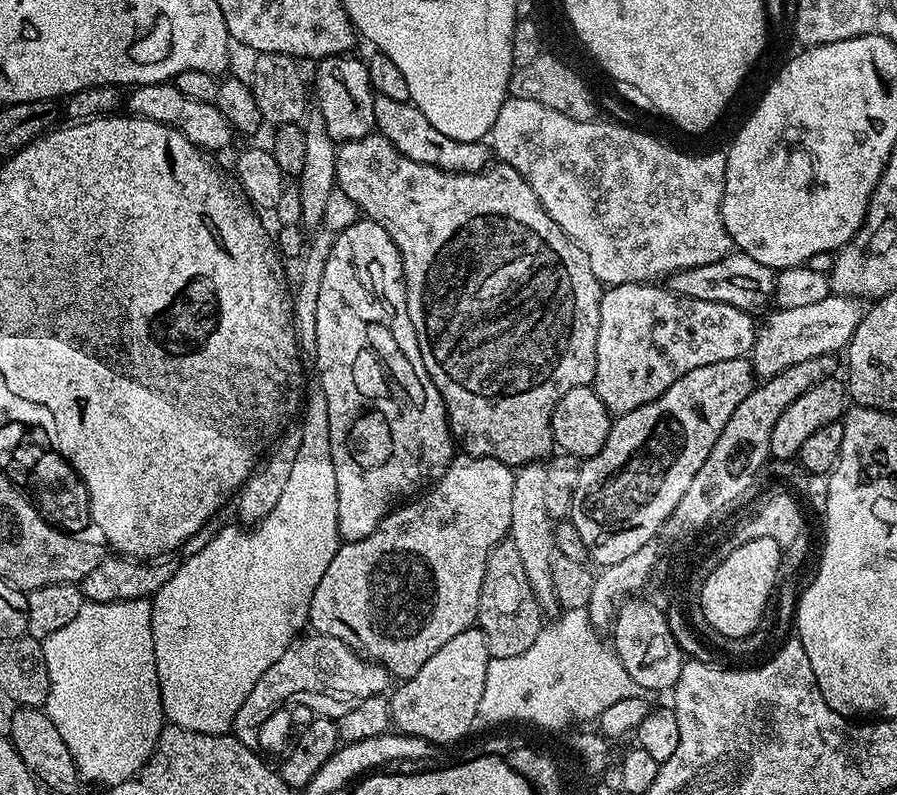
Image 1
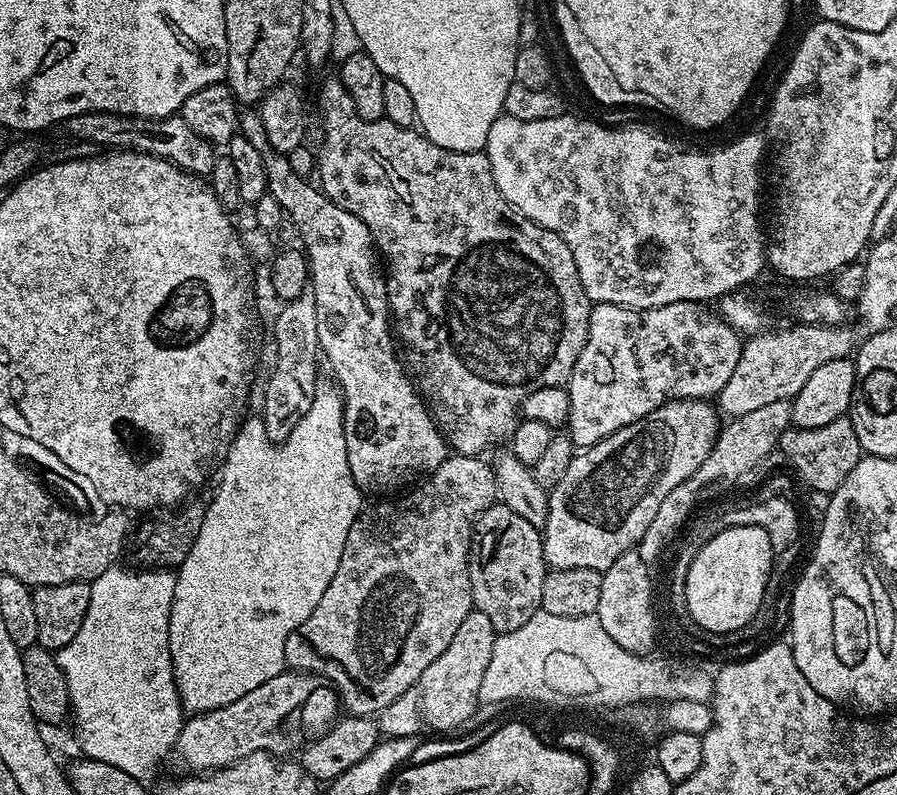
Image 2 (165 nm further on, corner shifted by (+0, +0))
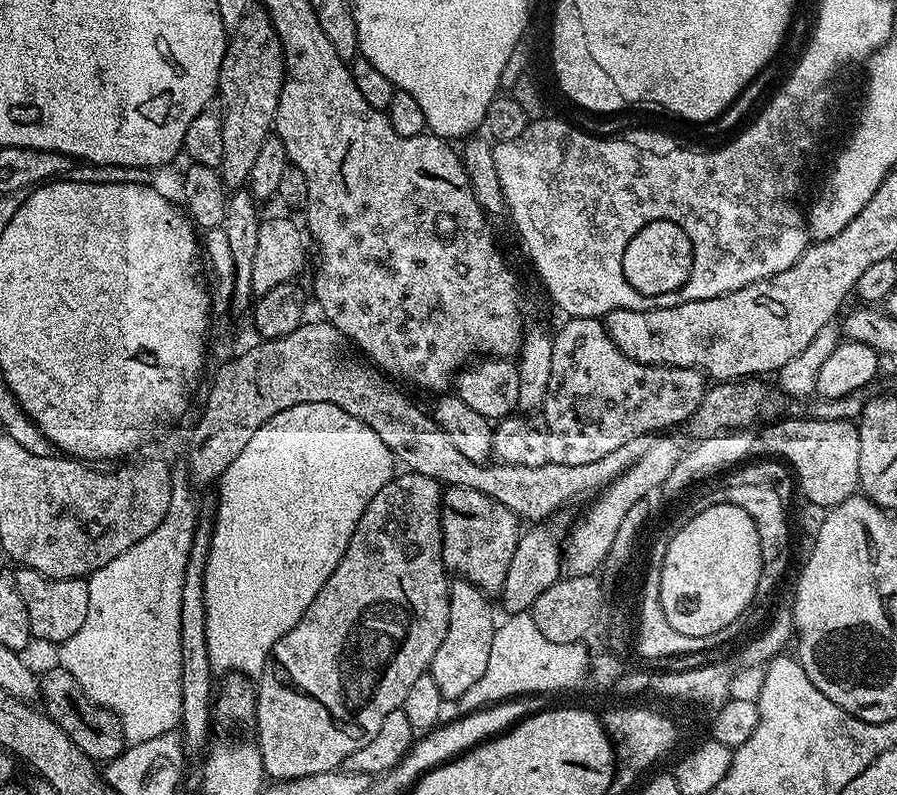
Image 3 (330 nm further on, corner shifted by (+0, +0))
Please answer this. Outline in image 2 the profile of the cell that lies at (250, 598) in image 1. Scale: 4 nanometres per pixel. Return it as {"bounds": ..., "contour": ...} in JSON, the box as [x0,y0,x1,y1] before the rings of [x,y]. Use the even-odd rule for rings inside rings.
{"bounds":[170,379,362,713],"contour":[[[321,379],[314,390],[314,402],[310,410],[290,430],[290,434],[284,440],[274,442],[266,434],[263,419],[245,419],[236,430],[236,436],[228,451],[222,457],[224,473],[220,476],[220,485],[212,496],[212,501],[207,501],[204,517],[202,518],[202,530],[198,538],[194,538],[194,546],[190,546],[190,554],[182,561],[179,568],[175,569],[176,581],[174,582],[174,602],[170,606],[170,658],[172,669],[176,679],[176,689],[180,695],[180,704],[185,713],[209,712],[218,710],[222,706],[230,706],[230,702],[242,698],[242,694],[250,694],[262,682],[274,678],[286,668],[286,638],[310,614],[314,614],[314,606],[318,606],[322,594],[326,594],[326,586],[330,586],[330,578],[338,570],[338,562],[342,562],[342,546],[346,546],[346,534],[350,534],[350,526],[360,516],[362,511],[362,493],[360,487],[354,482],[350,474],[350,462],[346,458],[346,430],[344,429],[344,397],[341,396],[339,387]]]}

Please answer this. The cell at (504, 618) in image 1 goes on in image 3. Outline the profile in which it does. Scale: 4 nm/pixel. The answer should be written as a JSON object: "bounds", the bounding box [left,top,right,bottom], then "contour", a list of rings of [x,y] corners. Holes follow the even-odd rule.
{"bounds":[441,488,522,594],"contour":[[[451,488],[442,496],[441,532],[445,569],[470,581],[486,594],[499,593],[522,535],[519,517],[502,502],[481,491]]]}

